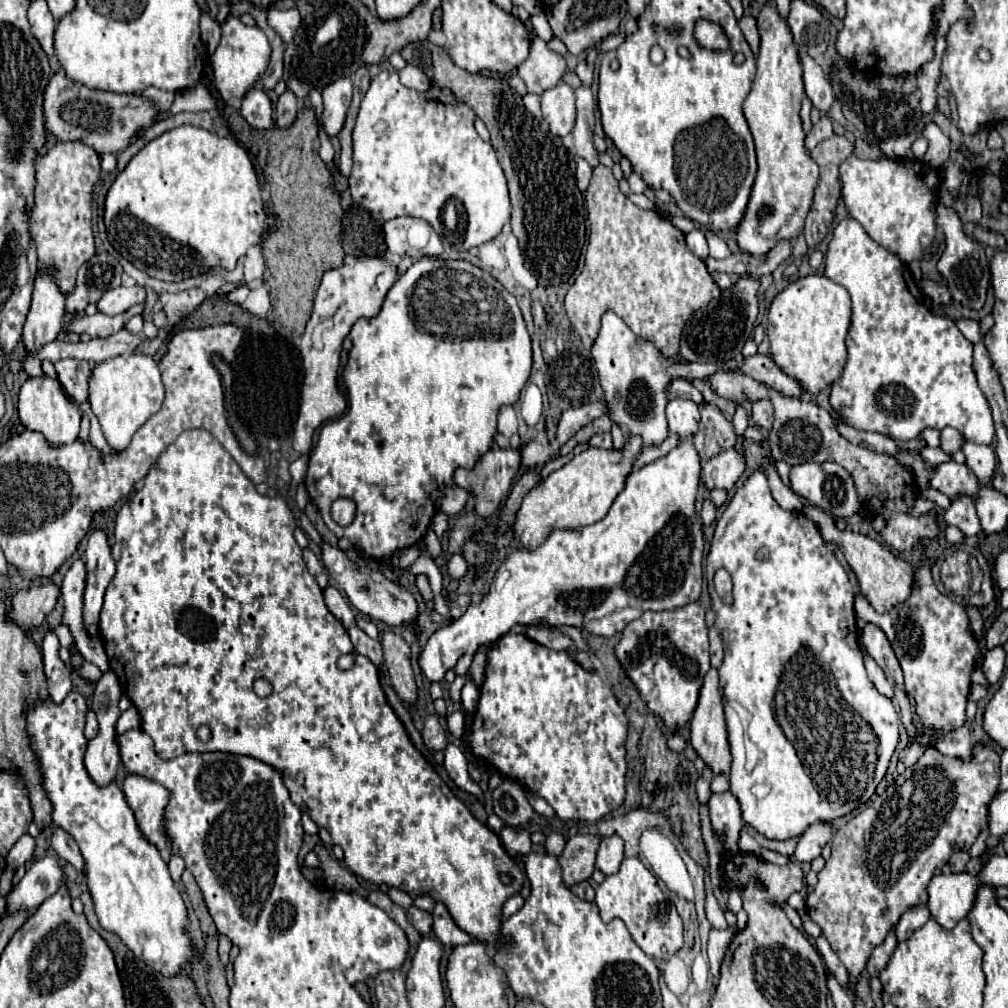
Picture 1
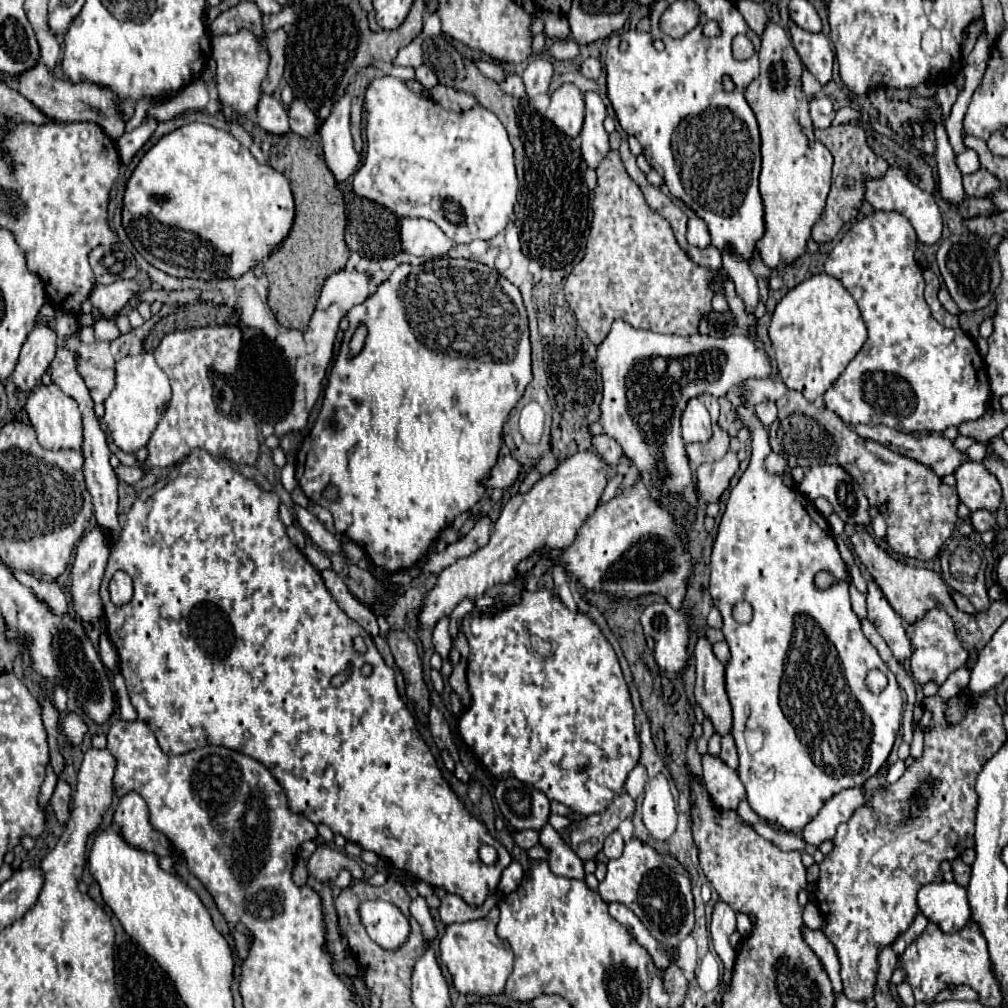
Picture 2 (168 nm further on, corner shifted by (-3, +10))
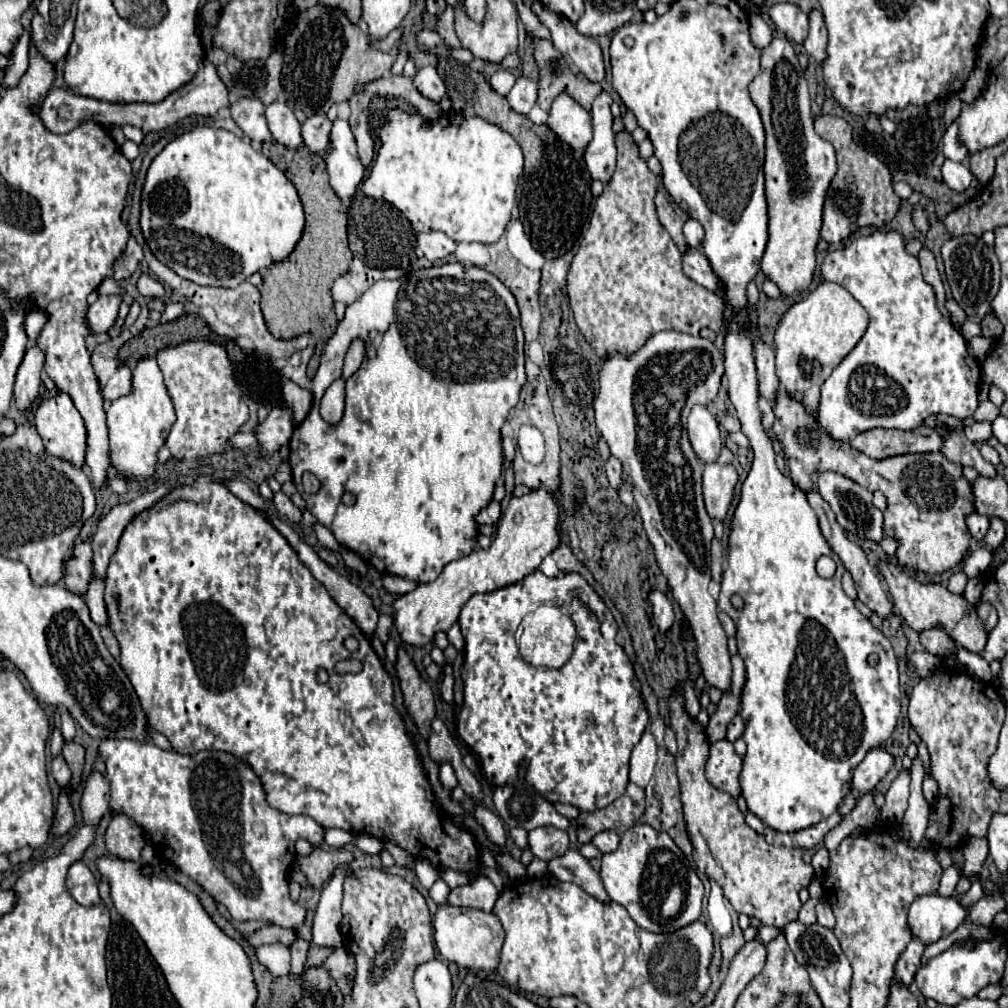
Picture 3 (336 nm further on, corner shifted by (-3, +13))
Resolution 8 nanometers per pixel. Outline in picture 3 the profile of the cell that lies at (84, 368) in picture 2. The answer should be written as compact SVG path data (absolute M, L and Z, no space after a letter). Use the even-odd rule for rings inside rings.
M119 366L117 372L113 374L113 378L103 388L103 398L117 400L121 396L127 396L129 388L133 388L133 384L131 384L131 368L129 366Z

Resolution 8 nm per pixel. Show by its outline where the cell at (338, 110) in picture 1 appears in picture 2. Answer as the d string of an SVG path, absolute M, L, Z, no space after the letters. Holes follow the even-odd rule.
M345 91L345 95L333 105L331 115L319 127L325 161L337 181L345 181L359 165L359 153L353 149L349 133L349 109L351 95Z

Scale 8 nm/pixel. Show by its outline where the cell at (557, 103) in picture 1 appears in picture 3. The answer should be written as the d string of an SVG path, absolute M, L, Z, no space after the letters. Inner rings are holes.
M567 94L555 98L547 126L557 134L561 142L569 144L573 150L585 150L589 140L593 138L591 114Z

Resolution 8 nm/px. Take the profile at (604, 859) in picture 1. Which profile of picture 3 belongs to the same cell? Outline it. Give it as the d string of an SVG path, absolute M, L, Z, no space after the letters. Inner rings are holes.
M615 830L599 832L597 836L593 836L591 844L593 844L593 846L597 846L597 848L599 848L599 852L603 852L603 854L613 852L613 850L617 850L617 846L619 846L619 834L617 834Z

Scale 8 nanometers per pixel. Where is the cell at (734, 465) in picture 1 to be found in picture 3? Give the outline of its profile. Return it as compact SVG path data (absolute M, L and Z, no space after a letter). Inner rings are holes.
M715 462L705 464L703 496L705 496L705 506L711 518L725 520L733 500L735 484L737 484L737 470L733 466L719 466Z

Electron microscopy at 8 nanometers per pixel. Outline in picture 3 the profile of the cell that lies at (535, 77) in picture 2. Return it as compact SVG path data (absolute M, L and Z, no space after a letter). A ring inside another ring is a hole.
M517 78L515 86L511 88L511 92L507 94L507 102L509 106L517 112L517 114L523 114L527 116L529 110L533 108L537 100L537 82L529 80L529 78Z

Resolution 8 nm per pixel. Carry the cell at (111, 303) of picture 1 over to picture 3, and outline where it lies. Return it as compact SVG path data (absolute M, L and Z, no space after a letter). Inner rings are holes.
M99 296L99 300L87 308L85 324L97 334L107 332L117 318L119 302L121 302L119 296Z

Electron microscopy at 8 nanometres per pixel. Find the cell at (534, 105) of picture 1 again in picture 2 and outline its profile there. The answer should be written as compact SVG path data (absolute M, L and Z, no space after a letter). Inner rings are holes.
M509 75L509 77L501 83L501 89L503 89L507 95L525 97L525 85L523 85L523 79L521 79L519 75Z

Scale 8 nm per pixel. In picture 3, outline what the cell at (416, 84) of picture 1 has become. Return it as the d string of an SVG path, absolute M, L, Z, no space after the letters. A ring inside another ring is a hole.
M433 66L421 68L421 70L415 74L413 84L417 84L417 90L419 90L425 98L429 98L429 100L433 100L433 102L441 102L441 100L447 96L445 84L443 84L443 80L439 78L439 74L437 74L437 70L435 70Z

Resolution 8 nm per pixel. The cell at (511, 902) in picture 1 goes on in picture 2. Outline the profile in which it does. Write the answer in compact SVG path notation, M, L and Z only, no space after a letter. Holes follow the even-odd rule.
M493 907L493 911L489 911L489 915L485 915L483 919L449 925L445 935L441 937L439 957L447 965L449 975L453 977L453 985L461 995L469 993L479 997L491 997L505 993L505 983L513 971L513 951L505 941L497 937L497 919L499 911L497 907Z

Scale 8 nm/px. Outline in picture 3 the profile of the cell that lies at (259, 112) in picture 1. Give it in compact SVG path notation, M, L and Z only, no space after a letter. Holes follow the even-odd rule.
M283 102L269 104L265 110L265 116L267 116L271 134L279 144L283 144L287 148L299 148L303 144L301 124L297 122L293 110L287 104L283 104Z

